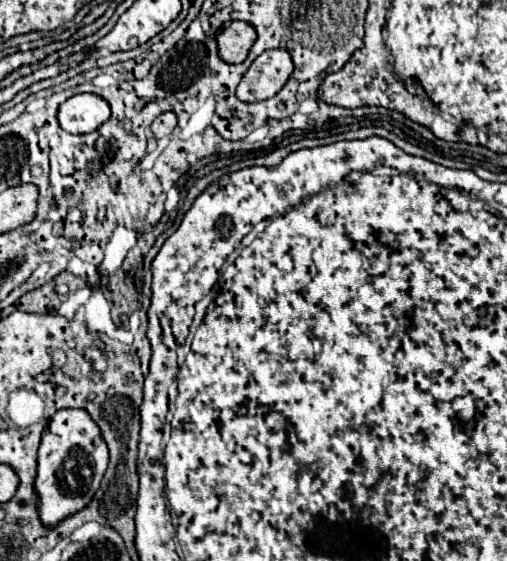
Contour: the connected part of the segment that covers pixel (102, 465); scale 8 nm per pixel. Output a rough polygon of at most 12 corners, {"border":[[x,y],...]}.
{"border":[[62,409],[38,449],[40,519],[84,509],[108,467],[88,411]]}

